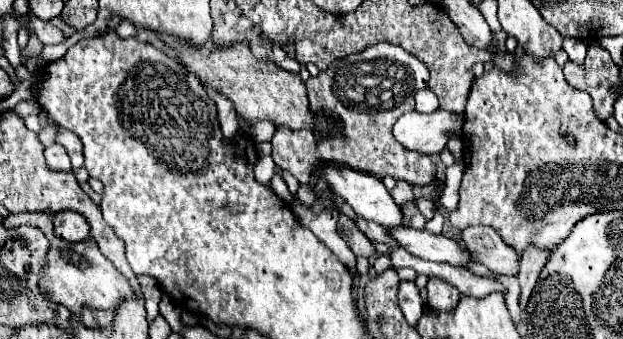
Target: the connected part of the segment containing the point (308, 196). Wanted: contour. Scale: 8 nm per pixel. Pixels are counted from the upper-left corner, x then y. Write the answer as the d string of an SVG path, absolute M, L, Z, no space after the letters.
M304 184L299 187L296 197L306 206L311 206L318 198L320 198L309 185Z

